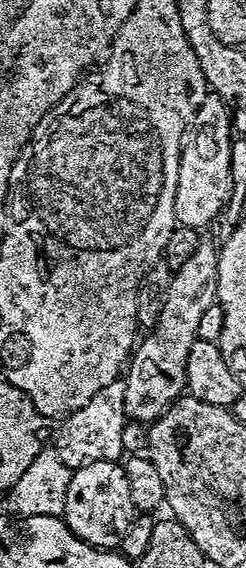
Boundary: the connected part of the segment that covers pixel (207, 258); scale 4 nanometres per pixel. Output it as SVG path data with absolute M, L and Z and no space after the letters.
M206 238L199 239L192 254L188 254L185 262L173 269L171 285L168 286L159 318L153 328L137 341L124 372L124 410L131 421L152 422L173 400L187 391L188 350L192 350L194 341L198 339L200 317L204 315L204 310L216 302L212 289L218 282L219 251L217 243L214 245Z

